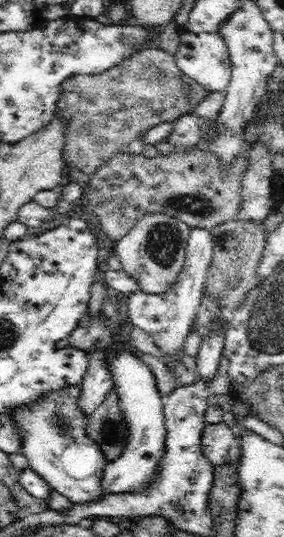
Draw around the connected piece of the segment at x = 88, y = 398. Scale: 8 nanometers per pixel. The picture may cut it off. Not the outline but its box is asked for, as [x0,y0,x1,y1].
[76,350,114,417]

